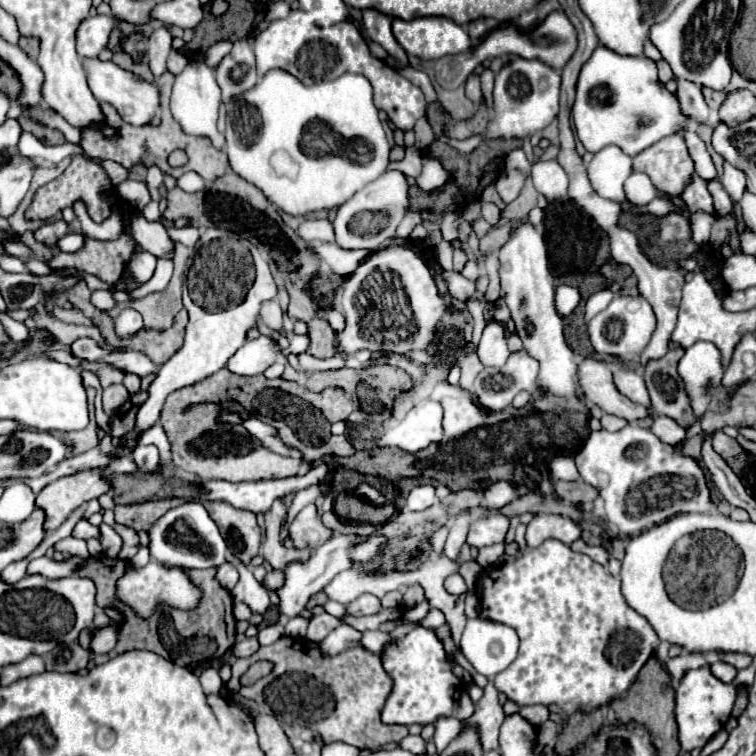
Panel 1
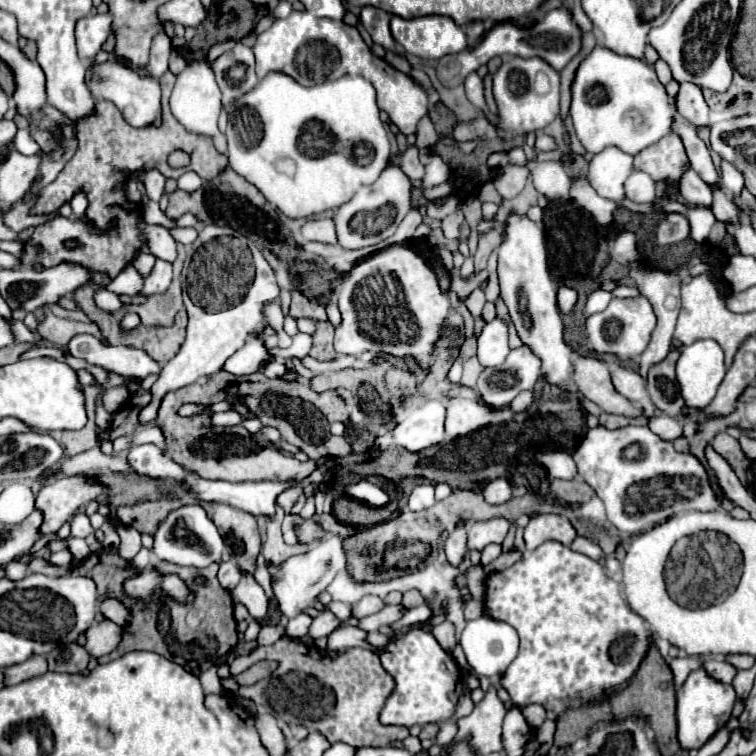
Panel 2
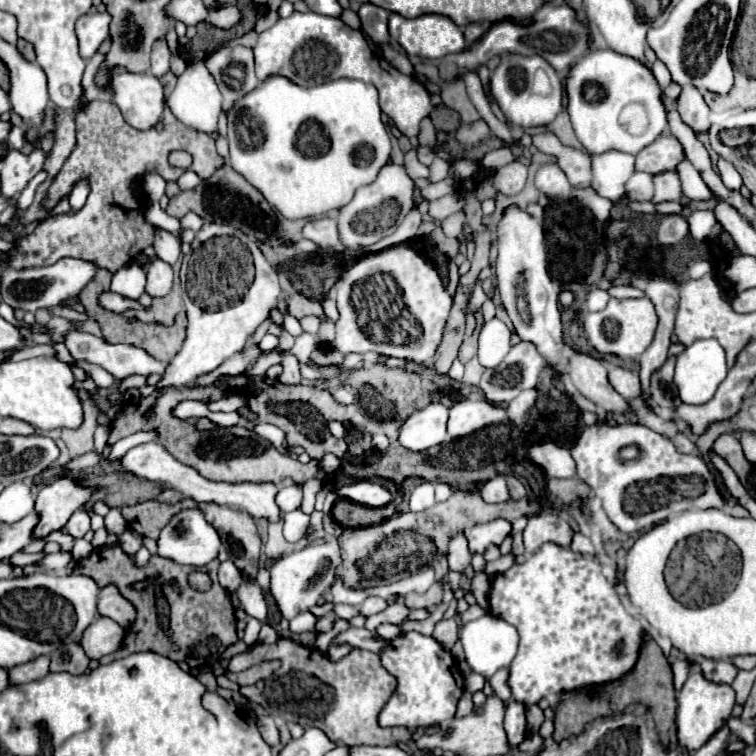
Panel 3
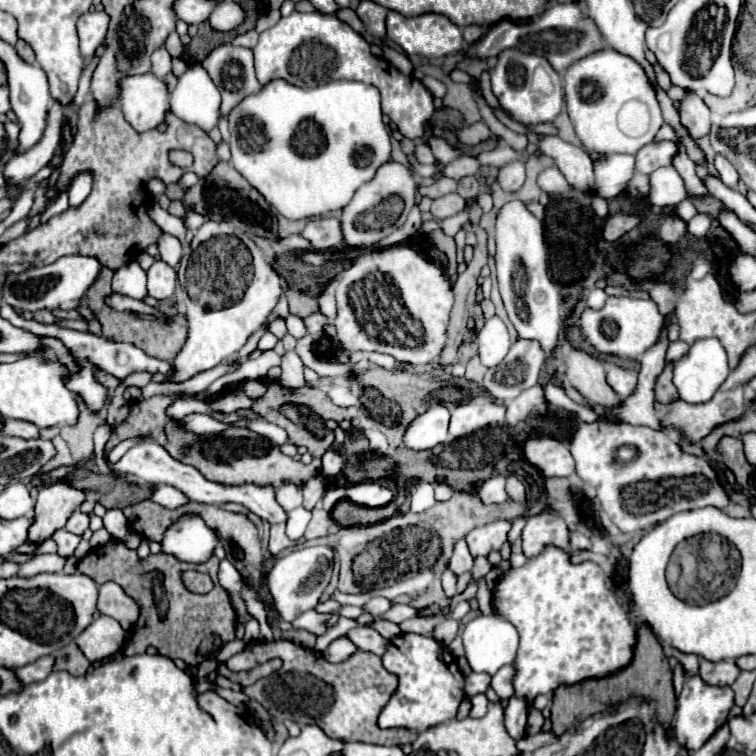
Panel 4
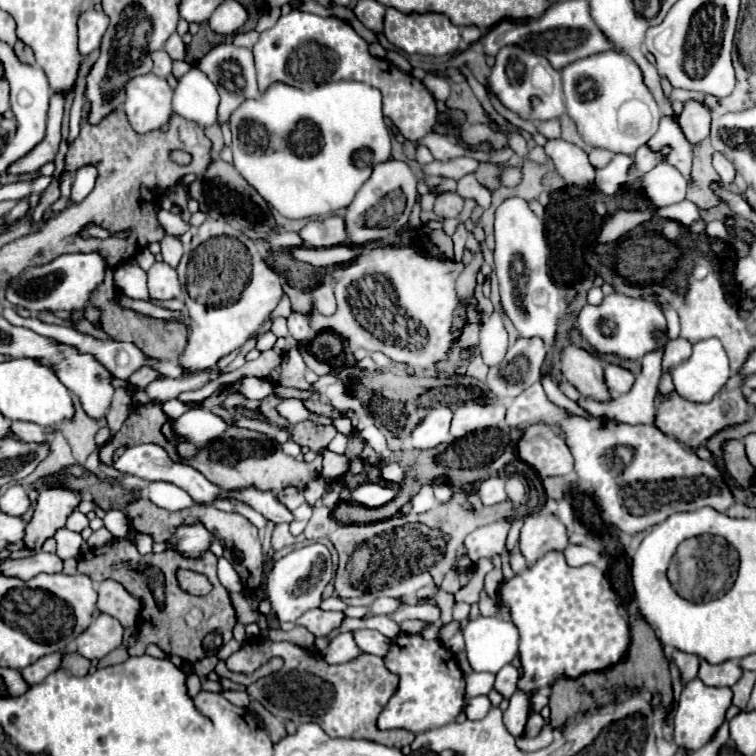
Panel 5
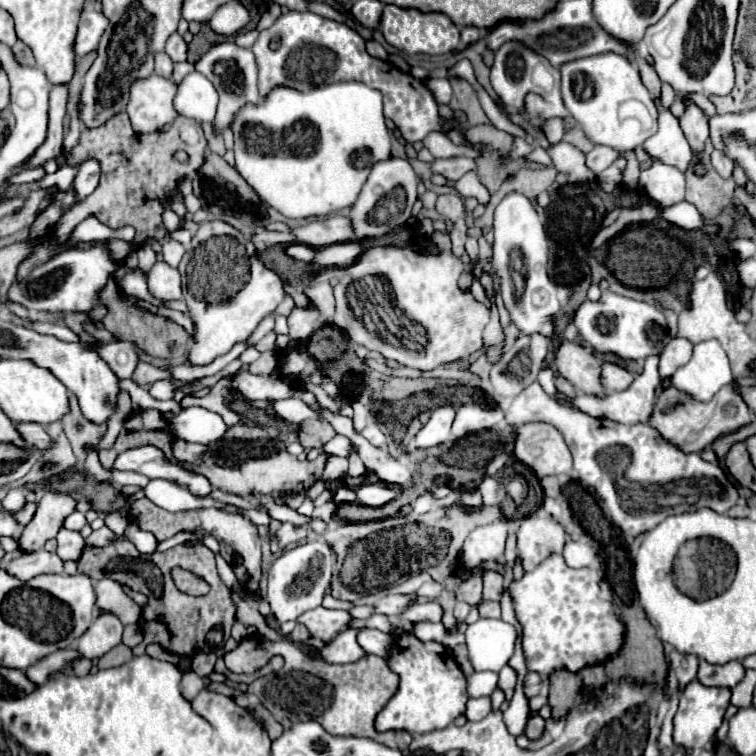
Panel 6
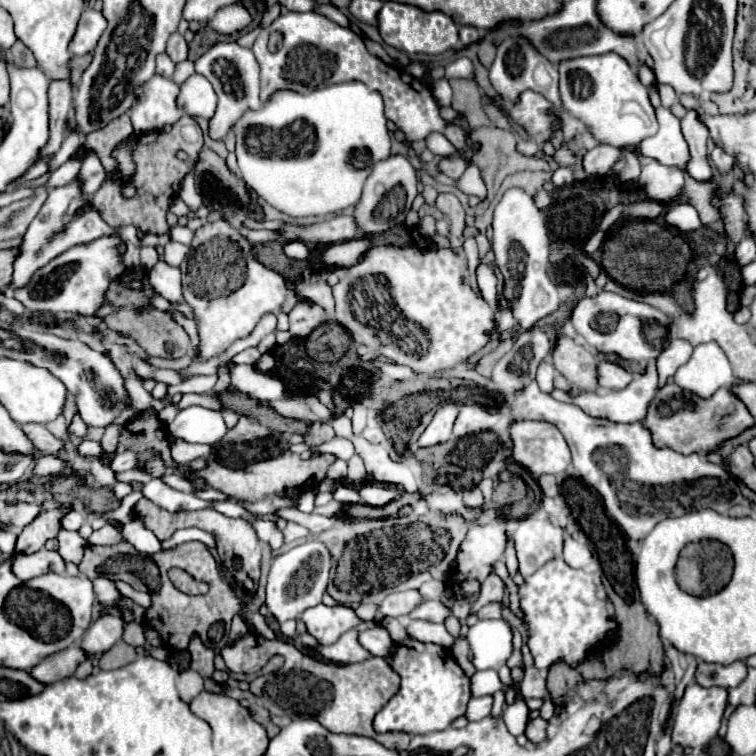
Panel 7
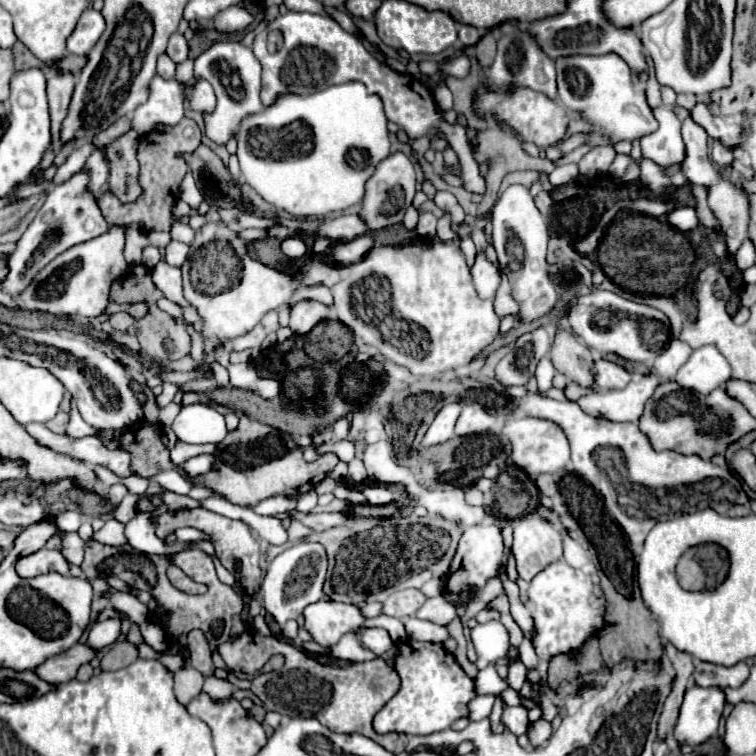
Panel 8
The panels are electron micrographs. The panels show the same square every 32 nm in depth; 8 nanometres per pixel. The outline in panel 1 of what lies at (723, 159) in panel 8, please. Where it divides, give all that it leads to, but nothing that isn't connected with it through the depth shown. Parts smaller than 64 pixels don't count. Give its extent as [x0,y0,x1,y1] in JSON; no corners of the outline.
[720,162,746,202]

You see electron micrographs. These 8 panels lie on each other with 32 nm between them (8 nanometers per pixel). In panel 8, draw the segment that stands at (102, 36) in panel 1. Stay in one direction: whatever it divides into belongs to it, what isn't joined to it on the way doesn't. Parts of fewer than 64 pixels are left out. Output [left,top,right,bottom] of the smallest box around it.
[68,8,106,56]

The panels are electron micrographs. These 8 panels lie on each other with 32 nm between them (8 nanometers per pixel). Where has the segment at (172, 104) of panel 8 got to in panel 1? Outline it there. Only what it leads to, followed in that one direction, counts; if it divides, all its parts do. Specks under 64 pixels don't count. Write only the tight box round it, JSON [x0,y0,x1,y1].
[82,58,160,126]

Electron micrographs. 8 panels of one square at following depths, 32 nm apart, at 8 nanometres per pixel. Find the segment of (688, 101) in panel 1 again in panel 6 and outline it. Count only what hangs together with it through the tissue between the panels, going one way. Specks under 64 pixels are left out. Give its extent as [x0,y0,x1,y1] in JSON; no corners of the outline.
[680,104,708,152]

